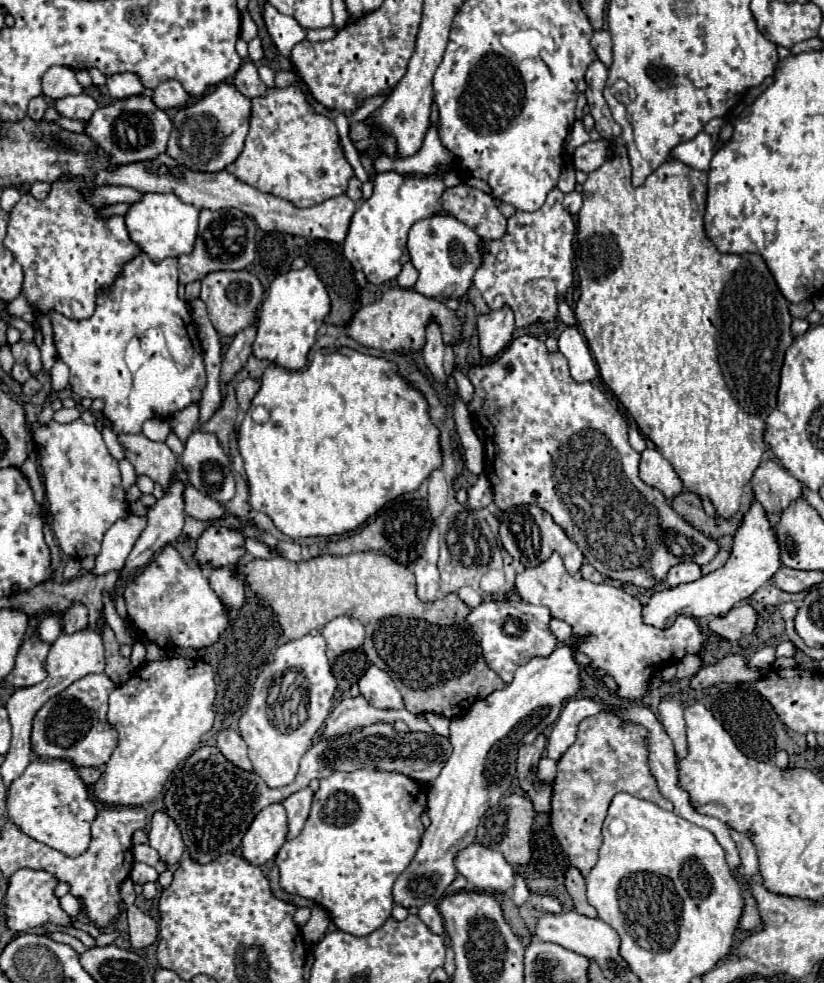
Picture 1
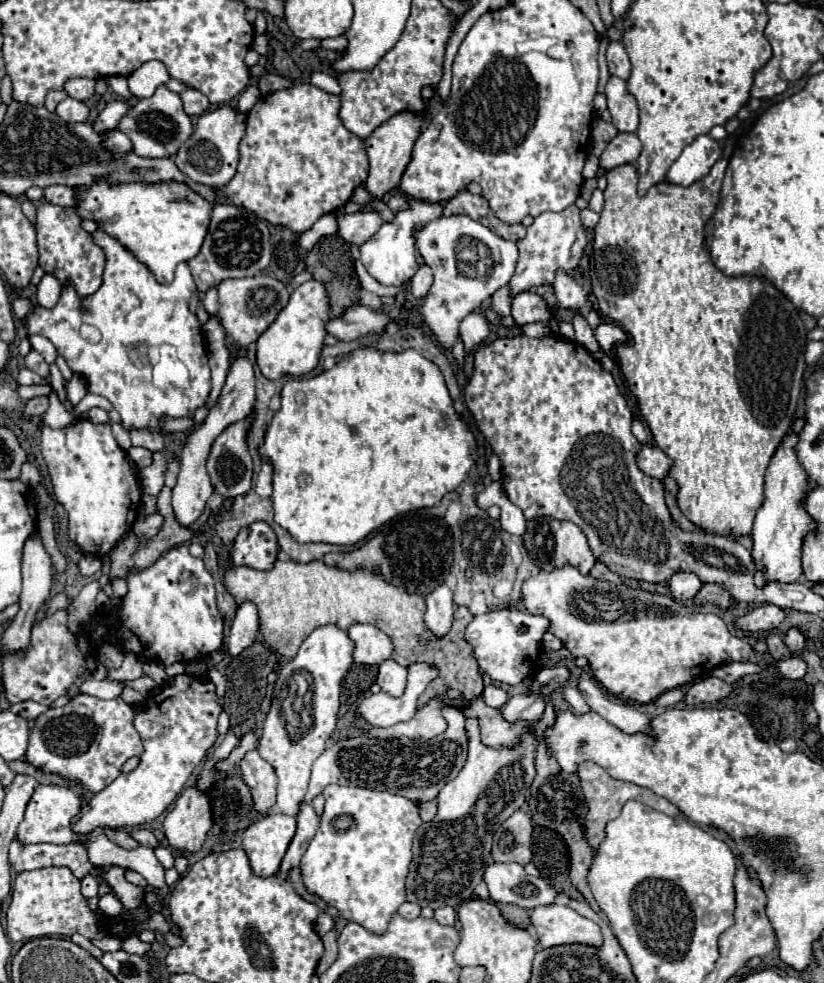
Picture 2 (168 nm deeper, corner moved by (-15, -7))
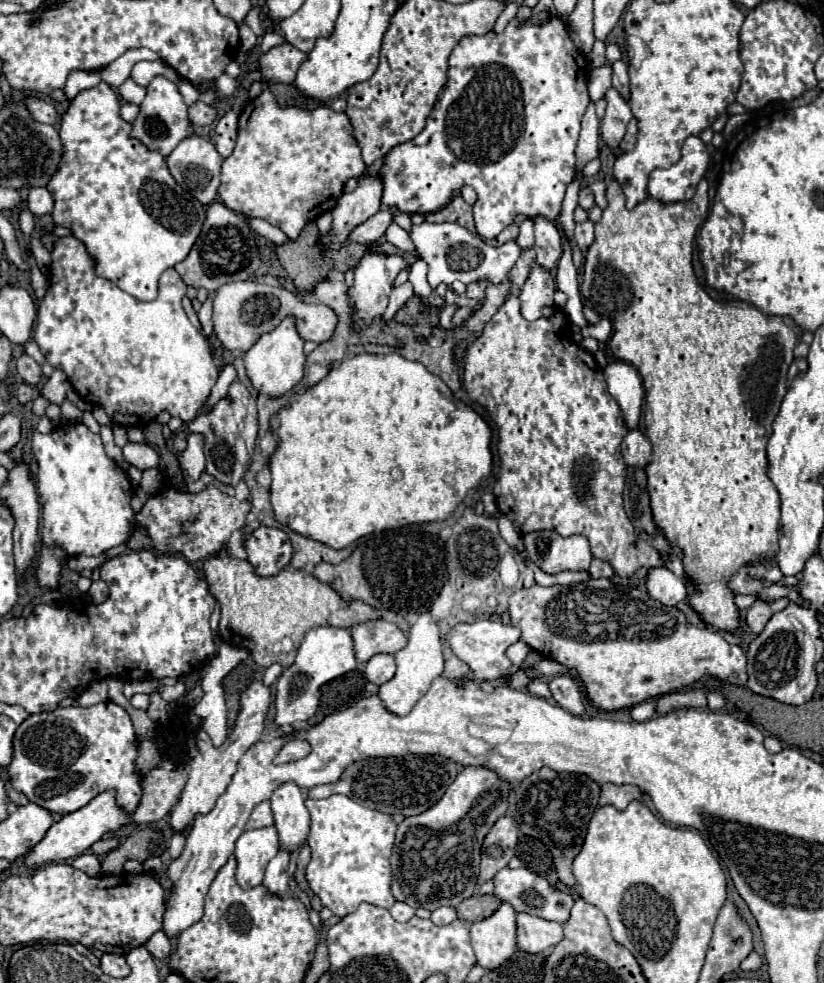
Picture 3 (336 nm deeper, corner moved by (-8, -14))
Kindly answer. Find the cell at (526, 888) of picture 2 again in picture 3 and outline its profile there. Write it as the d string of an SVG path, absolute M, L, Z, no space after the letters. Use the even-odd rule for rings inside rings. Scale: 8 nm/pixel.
M504 867L502 871L498 871L494 875L492 881L494 881L494 895L500 901L510 903L516 913L528 913L528 915L536 915L536 917L542 917L548 921L558 921L558 923L564 923L568 919L568 913L570 913L574 899L568 893L556 891L552 885L548 885L546 879L538 877L536 873L532 873L524 867L522 869Z

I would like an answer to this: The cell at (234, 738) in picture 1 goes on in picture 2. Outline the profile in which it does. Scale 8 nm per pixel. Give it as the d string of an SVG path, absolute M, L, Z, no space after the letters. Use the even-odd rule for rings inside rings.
M255 750L241 760L241 772L243 782L251 788L255 812L267 816L275 806L275 792L277 792L277 776L273 766L267 764Z

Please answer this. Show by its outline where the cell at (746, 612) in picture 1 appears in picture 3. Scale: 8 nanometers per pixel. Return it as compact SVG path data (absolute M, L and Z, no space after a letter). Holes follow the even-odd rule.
M780 599L780 601L776 601L776 603L756 601L756 603L746 611L746 625L750 627L752 633L760 633L760 631L766 627L768 619L770 619L774 613L782 611L786 605L788 605L788 599Z

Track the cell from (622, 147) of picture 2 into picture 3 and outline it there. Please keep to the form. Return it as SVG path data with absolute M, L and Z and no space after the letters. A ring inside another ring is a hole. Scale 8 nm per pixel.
M632 119L632 121L628 123L626 135L624 135L622 143L620 143L620 151L622 151L622 153L626 153L626 151L632 151L632 147L636 145L636 131L638 131L638 127L636 127L636 119Z

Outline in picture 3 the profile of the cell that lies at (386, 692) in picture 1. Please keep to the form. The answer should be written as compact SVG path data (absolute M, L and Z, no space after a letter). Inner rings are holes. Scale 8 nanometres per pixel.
M374 655L366 665L364 665L364 675L368 677L370 683L374 685L384 685L388 683L388 679L392 679L392 675L396 673L396 665L394 665L394 657L392 655Z

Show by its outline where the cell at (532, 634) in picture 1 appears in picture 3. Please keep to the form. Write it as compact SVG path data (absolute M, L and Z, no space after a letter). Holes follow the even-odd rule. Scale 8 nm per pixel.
M480 619L474 623L456 625L454 631L446 639L452 651L456 653L456 657L470 667L472 677L476 681L498 681L512 667L510 659L506 657L506 651L510 645L520 641L520 629L512 627L510 623L502 623L494 619Z

